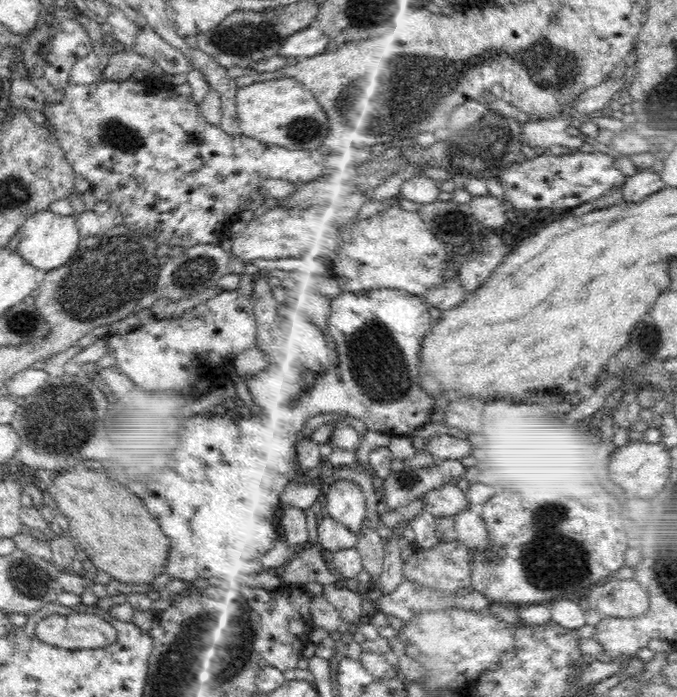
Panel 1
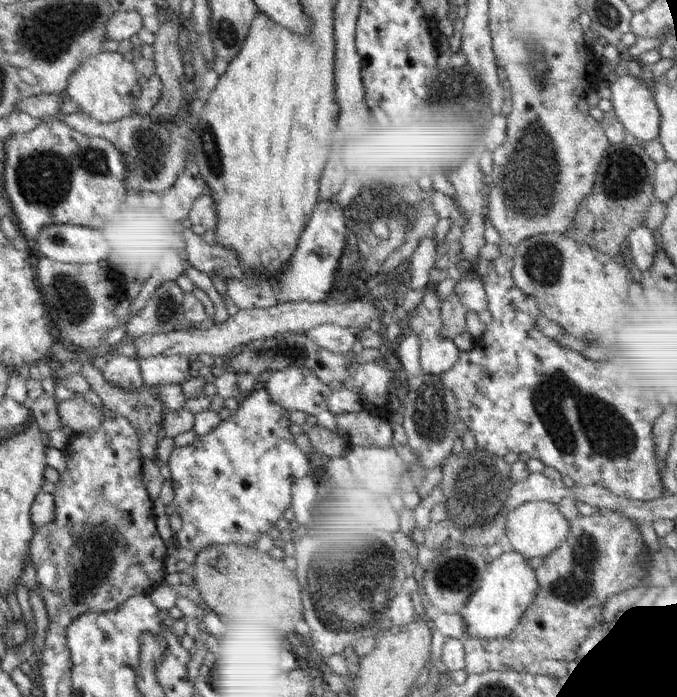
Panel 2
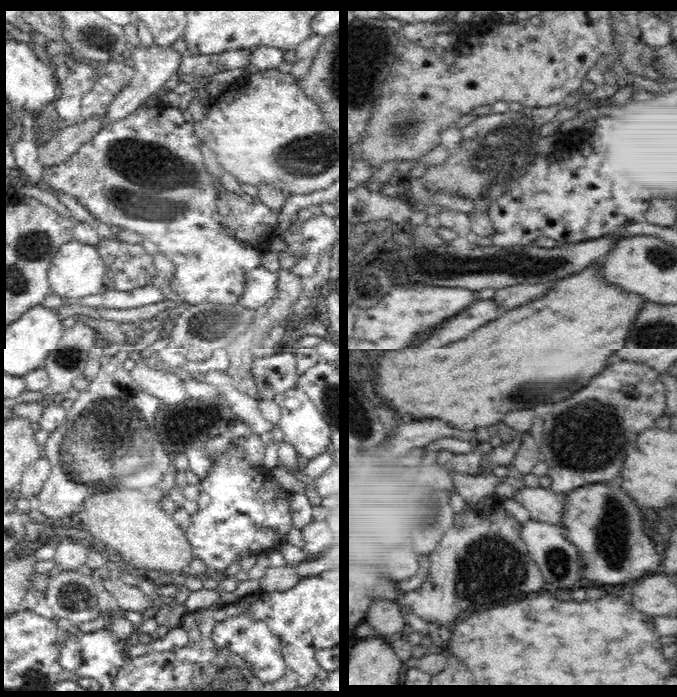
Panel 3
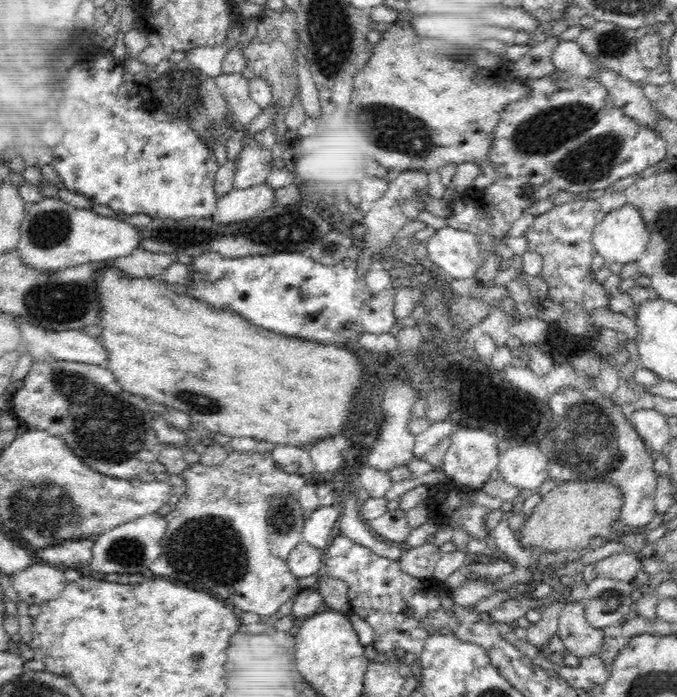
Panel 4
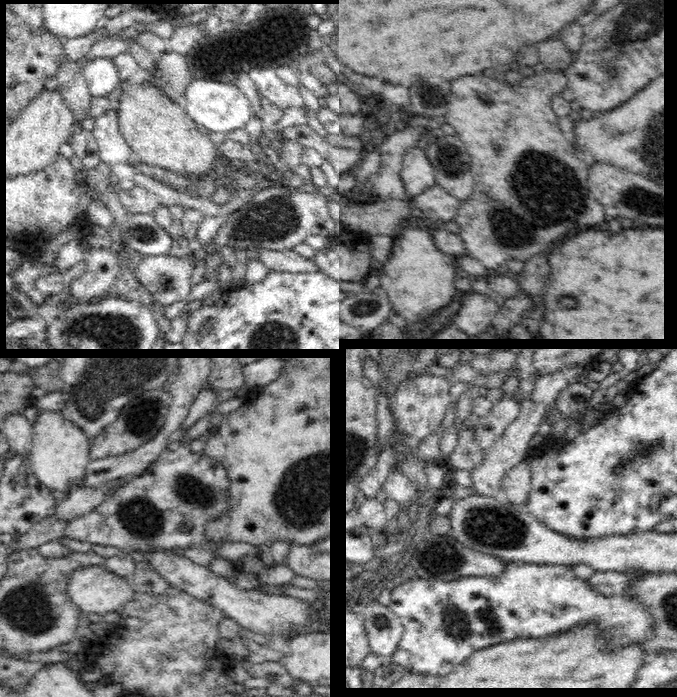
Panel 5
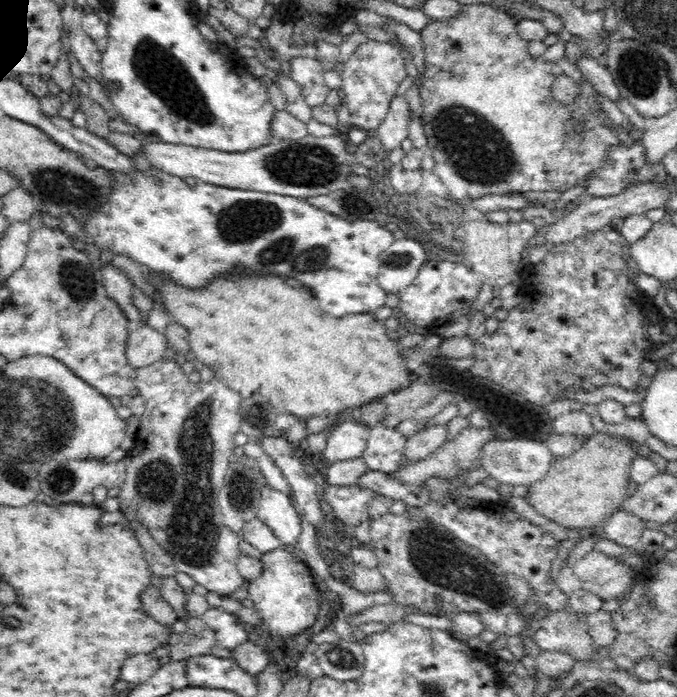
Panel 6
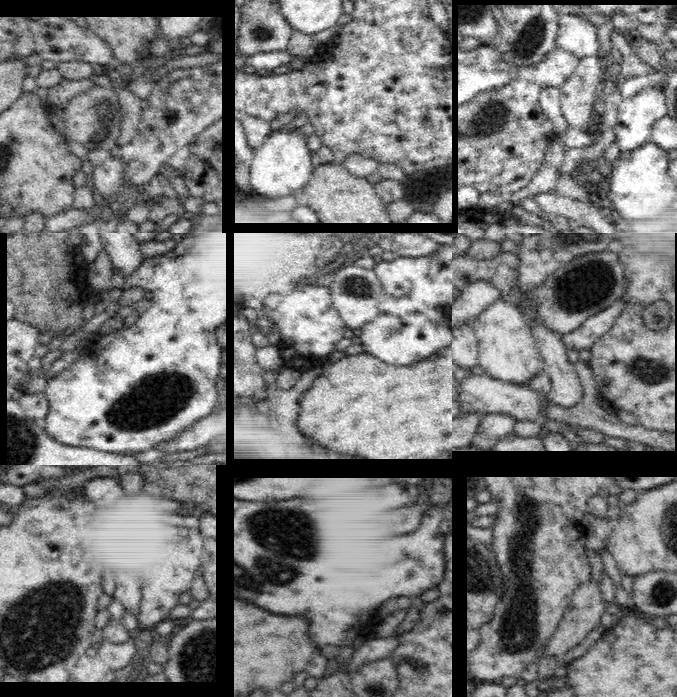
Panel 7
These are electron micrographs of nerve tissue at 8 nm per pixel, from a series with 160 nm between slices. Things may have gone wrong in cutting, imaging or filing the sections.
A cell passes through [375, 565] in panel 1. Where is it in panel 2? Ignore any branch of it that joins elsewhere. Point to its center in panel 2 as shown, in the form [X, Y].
[247, 326]

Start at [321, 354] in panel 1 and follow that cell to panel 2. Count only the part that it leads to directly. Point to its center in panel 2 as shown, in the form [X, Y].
[335, 339]

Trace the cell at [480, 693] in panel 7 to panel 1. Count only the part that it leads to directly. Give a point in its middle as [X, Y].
[353, 681]

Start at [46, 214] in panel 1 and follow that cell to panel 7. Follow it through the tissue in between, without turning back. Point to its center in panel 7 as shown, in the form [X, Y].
[309, 5]

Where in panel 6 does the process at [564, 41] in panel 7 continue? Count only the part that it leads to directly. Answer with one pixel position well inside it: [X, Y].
[345, 441]

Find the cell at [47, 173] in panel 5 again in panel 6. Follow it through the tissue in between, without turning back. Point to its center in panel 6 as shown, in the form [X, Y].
[670, 610]

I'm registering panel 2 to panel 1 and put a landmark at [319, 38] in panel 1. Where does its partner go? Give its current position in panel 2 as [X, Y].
[630, 220]

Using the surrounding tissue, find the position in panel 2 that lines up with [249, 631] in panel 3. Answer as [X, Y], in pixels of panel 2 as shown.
[121, 531]

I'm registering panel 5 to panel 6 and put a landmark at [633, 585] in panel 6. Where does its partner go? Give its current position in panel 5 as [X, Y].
[95, 210]

